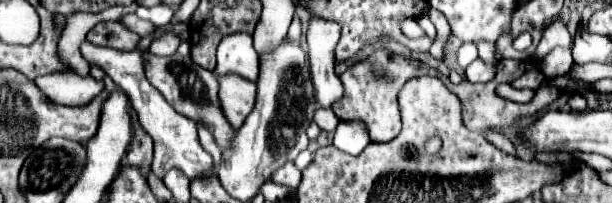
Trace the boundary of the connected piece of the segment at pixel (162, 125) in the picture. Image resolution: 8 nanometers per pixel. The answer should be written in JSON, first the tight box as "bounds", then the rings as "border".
{"bounds":[81,23,215,180],"border":[[[186,23],[171,24],[164,27],[157,27],[155,33],[151,36],[141,38],[137,48],[131,50],[131,52],[119,52],[119,50],[111,50],[111,48],[101,48],[101,46],[95,46],[91,42],[83,42],[81,44],[81,54],[85,56],[87,62],[95,62],[103,68],[105,74],[109,74],[113,78],[113,82],[117,86],[121,86],[127,96],[131,98],[131,104],[139,116],[139,122],[143,124],[145,132],[151,134],[153,142],[155,142],[155,152],[153,152],[153,174],[163,179],[164,175],[175,166],[179,170],[183,170],[183,174],[189,178],[189,180],[195,180],[195,178],[207,178],[207,176],[215,176],[215,162],[211,158],[209,152],[203,150],[203,146],[199,144],[199,136],[197,136],[197,126],[193,120],[189,120],[187,116],[183,114],[177,114],[171,104],[167,104],[167,100],[163,100],[163,96],[159,96],[159,90],[155,90],[151,86],[151,82],[147,80],[145,76],[145,70],[143,70],[143,52],[147,50],[147,46],[150,46],[151,42],[155,38],[159,38],[163,32],[173,32],[177,35],[181,35],[183,31],[189,28]]]}

